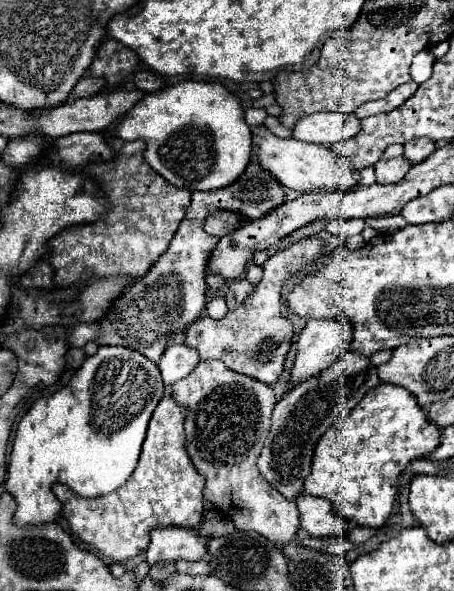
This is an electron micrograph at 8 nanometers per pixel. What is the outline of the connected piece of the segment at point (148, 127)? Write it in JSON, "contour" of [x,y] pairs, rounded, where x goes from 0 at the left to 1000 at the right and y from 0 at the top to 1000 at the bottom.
{"contour":[[[403,135],[368,152],[319,159],[262,206],[271,237],[319,237],[319,271],[390,318],[478,321],[509,311],[544,284],[557,227],[540,206],[531,169],[482,139]]]}

